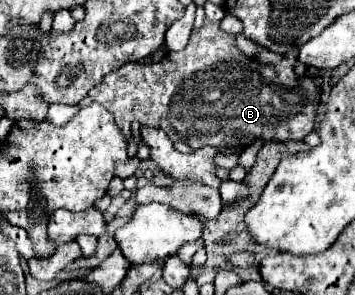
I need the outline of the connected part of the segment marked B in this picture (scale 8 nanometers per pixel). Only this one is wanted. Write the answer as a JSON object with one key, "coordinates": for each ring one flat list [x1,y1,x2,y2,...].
{"coordinates":[[205,21,199,31,193,31,187,47,179,53,169,53,163,61,155,65,127,63,103,77,99,85,89,91,89,97,105,105,117,119,119,127,129,133,131,123,139,121,147,127,165,131,173,143,179,139,191,149,205,145,217,147,219,153,241,153,253,141,303,141,307,133,313,131,317,105,319,105,319,85,311,77,287,77,287,61,277,65,261,65,257,61,245,59,235,45,233,35,225,35,219,23]]}

